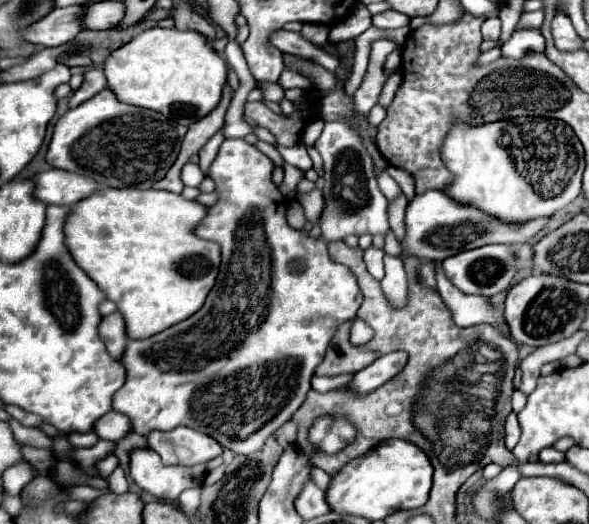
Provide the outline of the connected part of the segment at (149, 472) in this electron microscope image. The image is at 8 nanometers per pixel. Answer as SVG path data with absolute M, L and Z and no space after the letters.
M133 449L131 457L131 477L133 481L153 497L161 501L175 501L181 491L191 487L201 487L205 479L205 465L195 467L167 467L153 449Z

